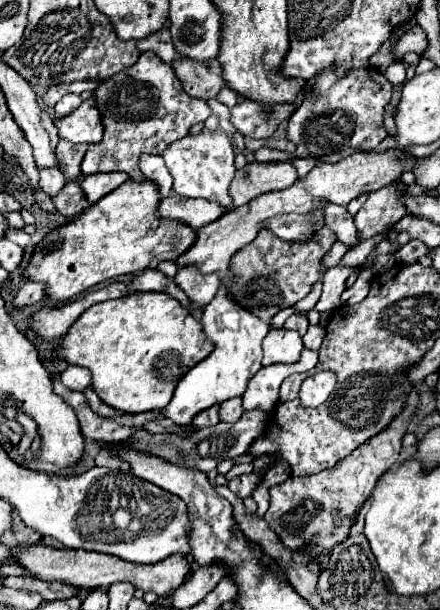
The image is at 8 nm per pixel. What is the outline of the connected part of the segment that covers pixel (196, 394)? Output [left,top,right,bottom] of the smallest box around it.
[163,271,269,425]

